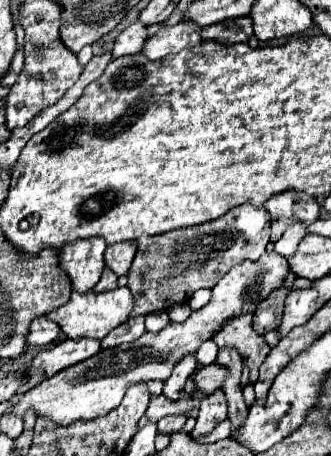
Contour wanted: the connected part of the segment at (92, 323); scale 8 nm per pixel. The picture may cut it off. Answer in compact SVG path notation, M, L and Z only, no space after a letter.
M117 287L113 291L107 293L75 293L71 295L69 303L55 309L53 313L49 313L47 317L51 321L57 321L57 325L61 327L61 331L71 337L71 339L79 339L79 337L93 337L93 339L103 339L109 331L113 331L117 325L125 323L133 311L133 295L127 287Z

